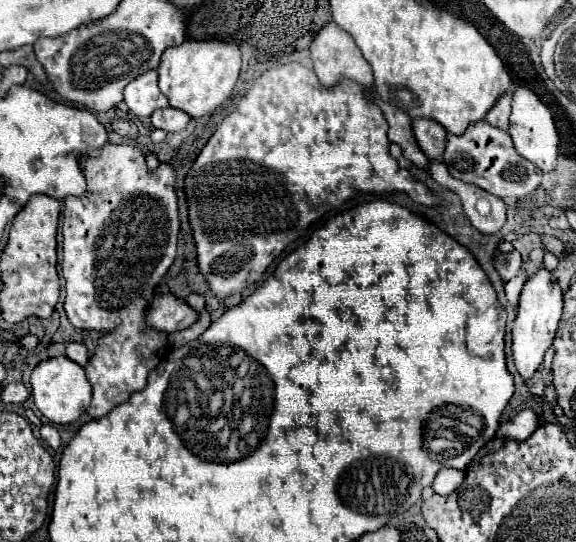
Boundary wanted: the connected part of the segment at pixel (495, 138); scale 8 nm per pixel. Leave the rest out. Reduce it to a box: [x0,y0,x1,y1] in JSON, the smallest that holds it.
[444,120,542,198]

